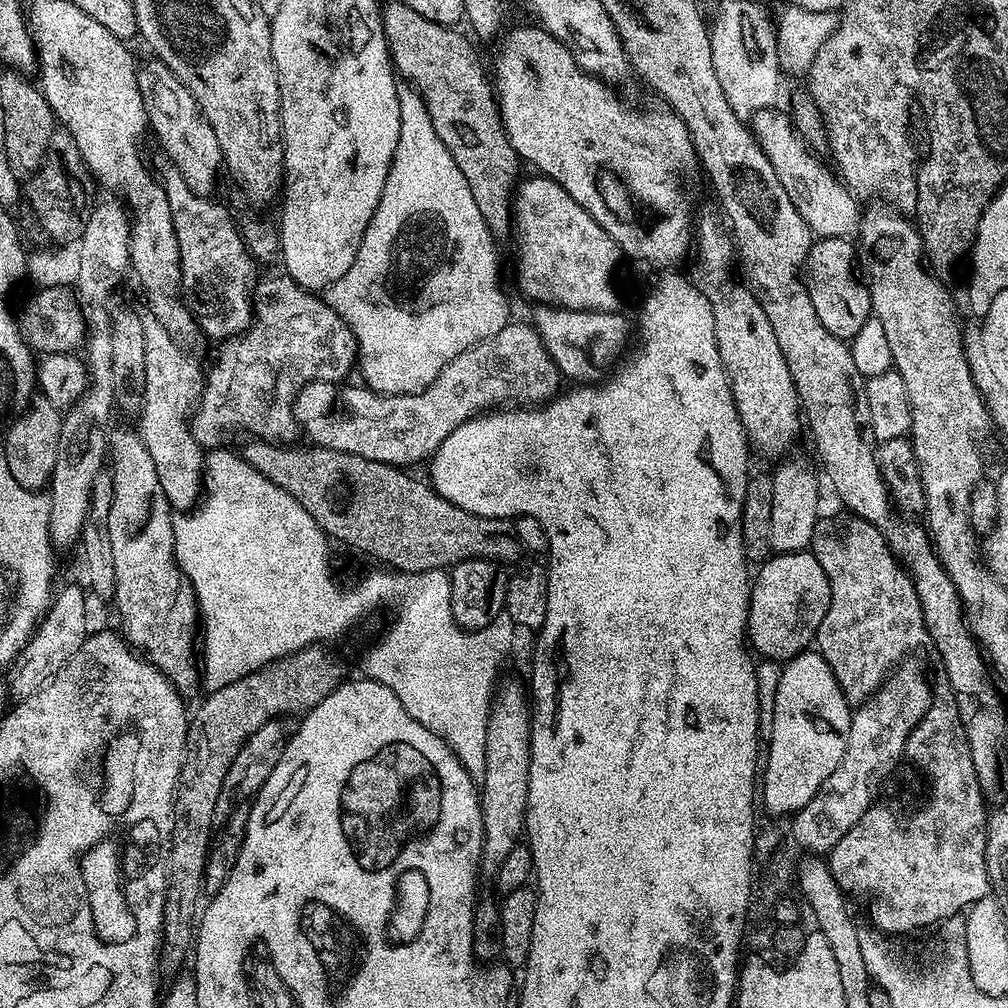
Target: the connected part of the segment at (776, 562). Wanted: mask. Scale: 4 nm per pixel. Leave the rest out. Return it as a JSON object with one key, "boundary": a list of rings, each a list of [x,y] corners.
{"boundary":[[[811,551],[782,552],[769,555],[768,559],[755,569],[754,579],[750,584],[748,597],[748,627],[746,640],[753,653],[757,657],[777,662],[787,662],[795,658],[797,654],[805,651],[815,641],[816,631],[826,618],[830,606],[830,582],[818,562],[818,558]]]}

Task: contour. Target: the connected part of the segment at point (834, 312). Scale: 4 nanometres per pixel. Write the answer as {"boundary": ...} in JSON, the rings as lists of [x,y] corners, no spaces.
{"boundary":[[[842,237],[817,239],[806,261],[806,287],[810,302],[814,302],[814,314],[830,334],[845,342],[851,341],[872,316],[872,295],[852,269],[852,244],[851,239]]]}

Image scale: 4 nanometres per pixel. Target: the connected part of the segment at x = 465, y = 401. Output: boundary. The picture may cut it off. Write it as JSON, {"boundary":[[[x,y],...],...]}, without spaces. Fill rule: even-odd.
{"boundary":[[[510,322],[497,333],[488,335],[472,344],[443,367],[430,383],[414,392],[375,393],[364,386],[362,389],[362,420],[358,424],[358,436],[354,440],[355,456],[380,461],[396,467],[429,457],[438,445],[460,424],[508,398],[528,398],[530,402],[544,402],[557,393],[556,382],[560,372],[546,351],[539,333],[531,323]]]}

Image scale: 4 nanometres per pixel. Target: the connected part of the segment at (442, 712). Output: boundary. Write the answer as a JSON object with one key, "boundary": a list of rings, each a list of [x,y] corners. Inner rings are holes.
{"boundary":[[[431,570],[417,580],[416,589],[405,598],[392,629],[365,654],[363,675],[394,690],[404,709],[442,736],[466,771],[480,778],[486,760],[488,711],[498,684],[496,671],[512,646],[514,625],[507,614],[501,614],[485,628],[460,628],[450,610],[449,573]],[[415,640],[420,644],[412,644]]]}

